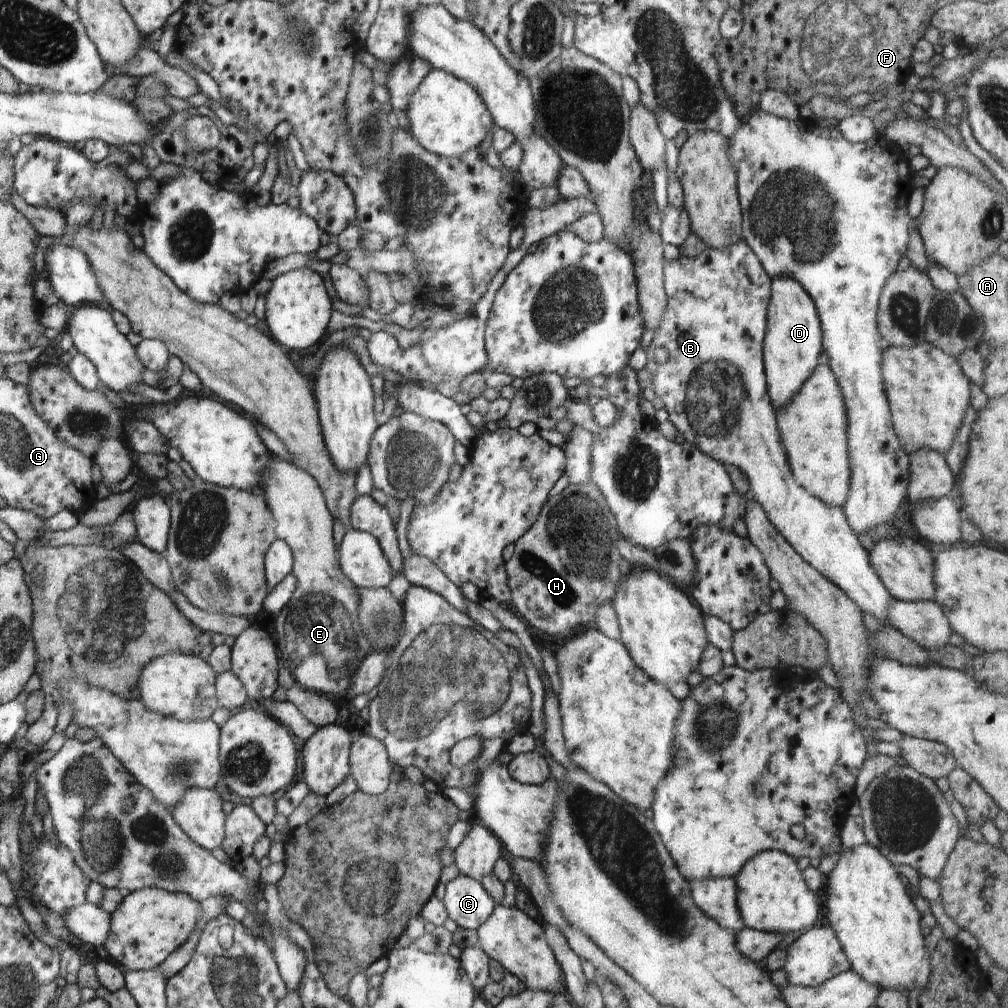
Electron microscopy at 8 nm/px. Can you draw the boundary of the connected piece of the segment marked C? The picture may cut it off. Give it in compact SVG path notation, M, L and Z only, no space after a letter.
M460 874L445 886L442 901L447 915L460 928L473 931L490 918L497 905L480 881Z

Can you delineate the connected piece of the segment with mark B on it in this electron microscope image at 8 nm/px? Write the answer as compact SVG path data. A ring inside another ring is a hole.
M744 239L723 249L706 247L692 258L680 255L671 261L666 260L663 266L663 285L667 306L660 328L654 331L647 349L646 368L653 376L651 388L662 398L670 422L677 428L677 432L684 435L686 442L694 443L700 435L724 436L730 431L730 448L728 444L722 444L720 456L714 458L722 464L736 466L748 476L749 496L761 504L768 520L812 568L839 586L861 612L872 614L883 622L883 626L890 625L887 614L892 596L872 568L868 551L860 545L844 511L841 507L827 505L796 484L790 470L777 427L776 410L768 394L763 361L770 283L771 278ZM659 346L664 346L669 352L668 360L664 363L658 363L654 359L654 350Z

